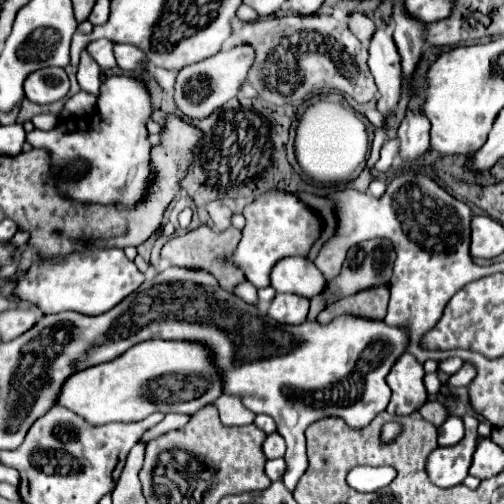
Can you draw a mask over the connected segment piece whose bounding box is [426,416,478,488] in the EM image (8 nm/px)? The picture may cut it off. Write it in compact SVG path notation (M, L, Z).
M464 416L466 436L450 448L436 448L426 462L426 472L430 480L440 488L452 488L462 484L468 476L468 468L472 462L472 454L476 450L476 428L478 420L474 416Z

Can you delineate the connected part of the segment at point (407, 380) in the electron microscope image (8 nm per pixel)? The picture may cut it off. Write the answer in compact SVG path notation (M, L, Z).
M406 352L404 356L400 356L386 380L392 388L392 400L386 408L390 414L408 416L420 410L420 406L426 402L424 370L412 354Z

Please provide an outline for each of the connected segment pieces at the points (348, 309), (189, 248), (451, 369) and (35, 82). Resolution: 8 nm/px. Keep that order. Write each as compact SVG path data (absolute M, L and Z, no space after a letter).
M376 286L376 288L362 290L354 296L346 296L344 300L336 300L334 304L326 306L318 314L316 320L324 324L324 322L330 322L332 318L342 316L342 314L360 314L364 318L384 320L386 306L388 306L388 296L390 296L388 286Z
M200 226L200 228L184 234L184 236L178 236L178 238L172 238L170 242L166 242L166 246L160 252L160 258L170 266L190 268L190 270L206 270L218 280L218 284L226 292L234 294L234 288L244 282L244 274L238 268L226 266L224 262L220 262L220 258L232 254L238 242L240 242L240 230L236 230L234 226L226 228L224 232L214 232L210 226Z
M448 358L448 360L442 360L440 364L438 364L438 370L442 370L442 372L446 372L446 374L456 374L460 368L462 368L462 360L460 358Z
M40 68L24 82L24 94L36 104L52 104L68 94L70 82L64 68Z

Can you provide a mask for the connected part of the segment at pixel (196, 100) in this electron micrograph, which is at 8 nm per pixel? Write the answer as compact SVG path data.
M240 44L232 46L228 50L220 50L218 54L200 60L196 64L184 66L178 72L176 88L174 88L174 100L178 104L178 110L188 116L188 118L206 118L210 116L216 108L224 106L228 100L232 100L238 92L240 86L244 84L252 64L254 64L256 52L250 44Z

